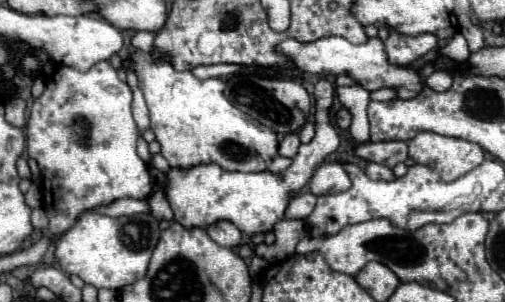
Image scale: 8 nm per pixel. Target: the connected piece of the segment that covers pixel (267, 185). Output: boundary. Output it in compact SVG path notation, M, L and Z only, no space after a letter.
M320 79L316 83L314 89L316 95L316 137L308 143L308 145L300 145L298 155L294 157L292 165L284 171L284 173L272 173L272 171L260 171L260 173L242 173L242 171L226 171L216 163L202 163L202 165L192 165L188 169L184 167L172 167L166 175L166 185L164 185L164 193L166 199L174 211L174 221L182 223L182 227L198 227L198 229L208 229L210 225L214 225L216 221L232 221L242 233L246 235L256 235L256 233L268 233L274 229L274 225L278 221L284 219L286 207L290 203L290 199L300 193L304 189L304 185L310 181L314 169L324 161L324 157L328 157L330 153L334 153L340 145L340 137L336 127L330 121L330 107L334 101L334 85L326 79Z

